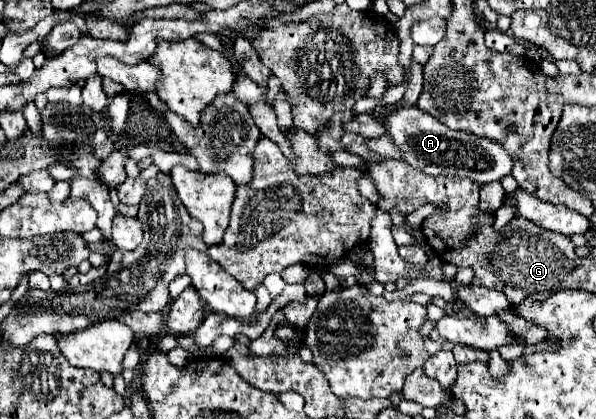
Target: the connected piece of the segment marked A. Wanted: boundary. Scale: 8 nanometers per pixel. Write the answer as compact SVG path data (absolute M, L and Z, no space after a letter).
M408 106L386 116L384 128L402 152L402 160L416 170L424 170L430 176L462 176L478 184L488 184L510 174L514 164L510 154L496 142L460 130L450 130L434 116L418 110L416 106Z

